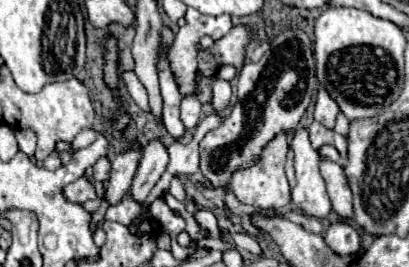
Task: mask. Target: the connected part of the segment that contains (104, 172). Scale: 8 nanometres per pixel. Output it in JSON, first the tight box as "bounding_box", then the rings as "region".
{"bounding_box":[94,157,112,181],"region":[[[108,157],[98,159],[96,165],[94,165],[94,179],[96,181],[106,181],[108,175],[110,175],[110,169],[112,169],[112,163],[110,163]]]}

